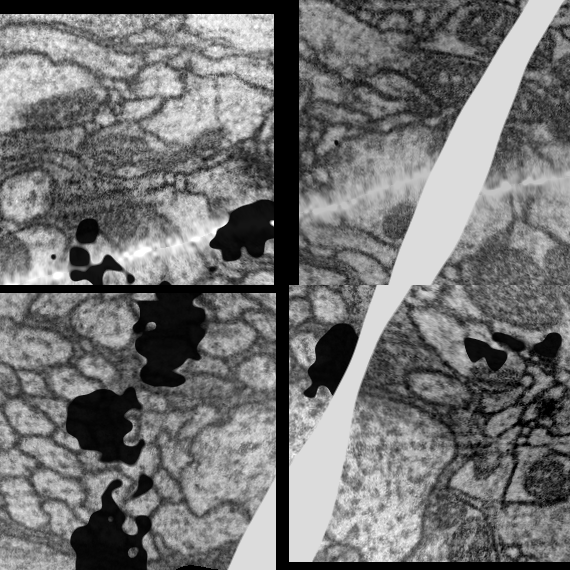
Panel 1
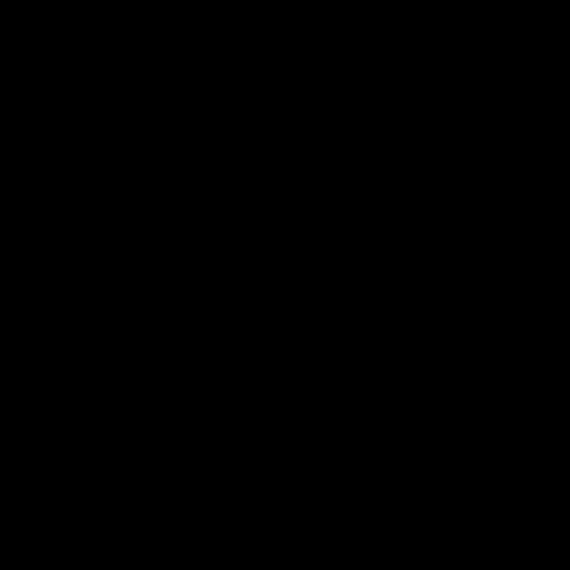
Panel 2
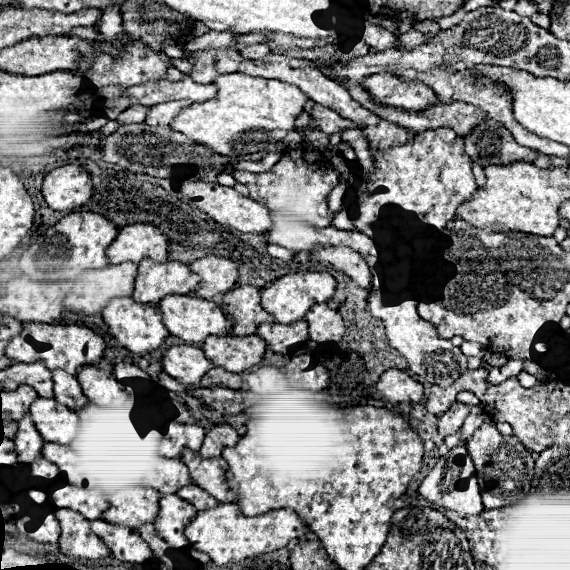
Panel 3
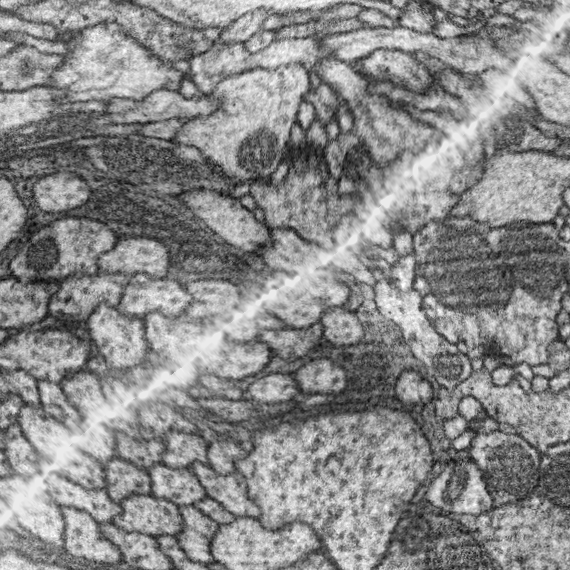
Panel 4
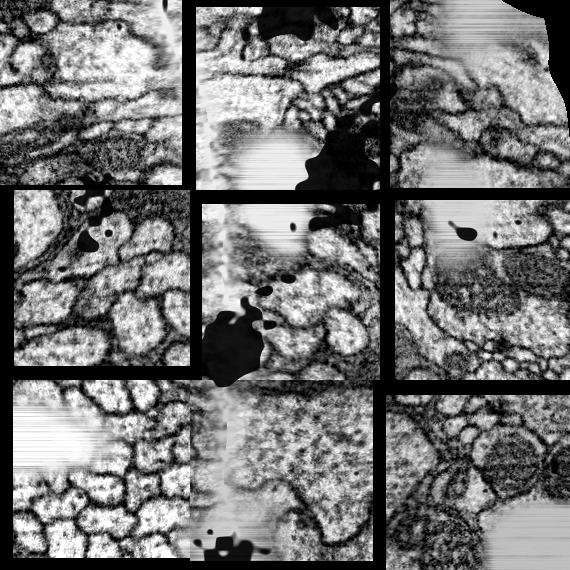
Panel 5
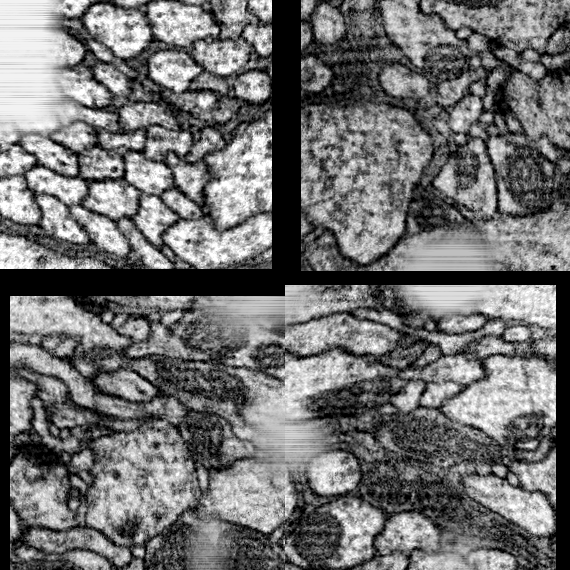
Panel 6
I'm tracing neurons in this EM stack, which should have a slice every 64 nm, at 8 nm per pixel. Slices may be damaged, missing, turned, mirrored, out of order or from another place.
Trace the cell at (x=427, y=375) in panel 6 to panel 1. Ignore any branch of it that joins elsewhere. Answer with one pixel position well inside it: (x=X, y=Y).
(x=160, y=81)

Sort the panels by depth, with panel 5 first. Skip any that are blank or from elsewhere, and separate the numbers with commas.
5, 4, 3, 6, 1

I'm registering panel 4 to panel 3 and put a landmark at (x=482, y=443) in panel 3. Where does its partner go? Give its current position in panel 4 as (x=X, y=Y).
(x=488, y=444)

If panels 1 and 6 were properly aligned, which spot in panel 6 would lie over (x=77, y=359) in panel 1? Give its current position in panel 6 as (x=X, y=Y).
(x=87, y=60)

